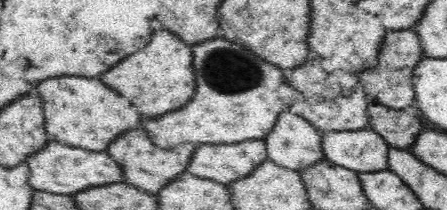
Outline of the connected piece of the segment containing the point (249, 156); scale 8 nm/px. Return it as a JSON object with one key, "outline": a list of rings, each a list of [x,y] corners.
{"outline":[[[265,139],[232,144],[201,144],[192,153],[185,171],[228,184],[249,175],[266,159]]]}

